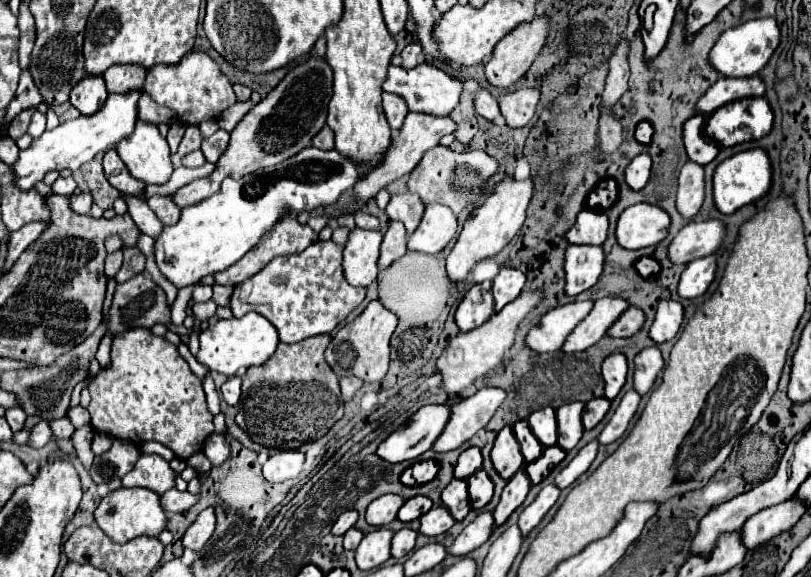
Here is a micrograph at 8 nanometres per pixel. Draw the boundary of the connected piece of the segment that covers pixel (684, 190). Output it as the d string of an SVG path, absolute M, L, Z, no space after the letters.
M687 161L679 173L677 207L685 219L691 219L703 205L705 199L705 171L703 165Z

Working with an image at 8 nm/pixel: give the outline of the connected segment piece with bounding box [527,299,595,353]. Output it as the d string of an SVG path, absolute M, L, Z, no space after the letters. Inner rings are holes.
M593 299L581 303L569 303L563 307L551 309L537 327L527 333L527 345L537 353L559 351L571 331L585 319L593 309Z

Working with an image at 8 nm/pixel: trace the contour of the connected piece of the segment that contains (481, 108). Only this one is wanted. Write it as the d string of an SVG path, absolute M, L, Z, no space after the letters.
M481 89L481 91L477 93L477 97L475 97L475 109L477 109L477 113L479 113L481 117L489 119L491 123L495 123L495 125L505 125L505 119L503 119L503 115L501 115L499 103L497 103L495 97L489 95L487 89Z

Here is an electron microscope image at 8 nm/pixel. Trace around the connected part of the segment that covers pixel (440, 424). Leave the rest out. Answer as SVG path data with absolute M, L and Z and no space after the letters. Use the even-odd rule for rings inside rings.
M451 403L421 407L407 427L395 429L377 449L377 455L389 463L417 459L433 447L451 417Z

